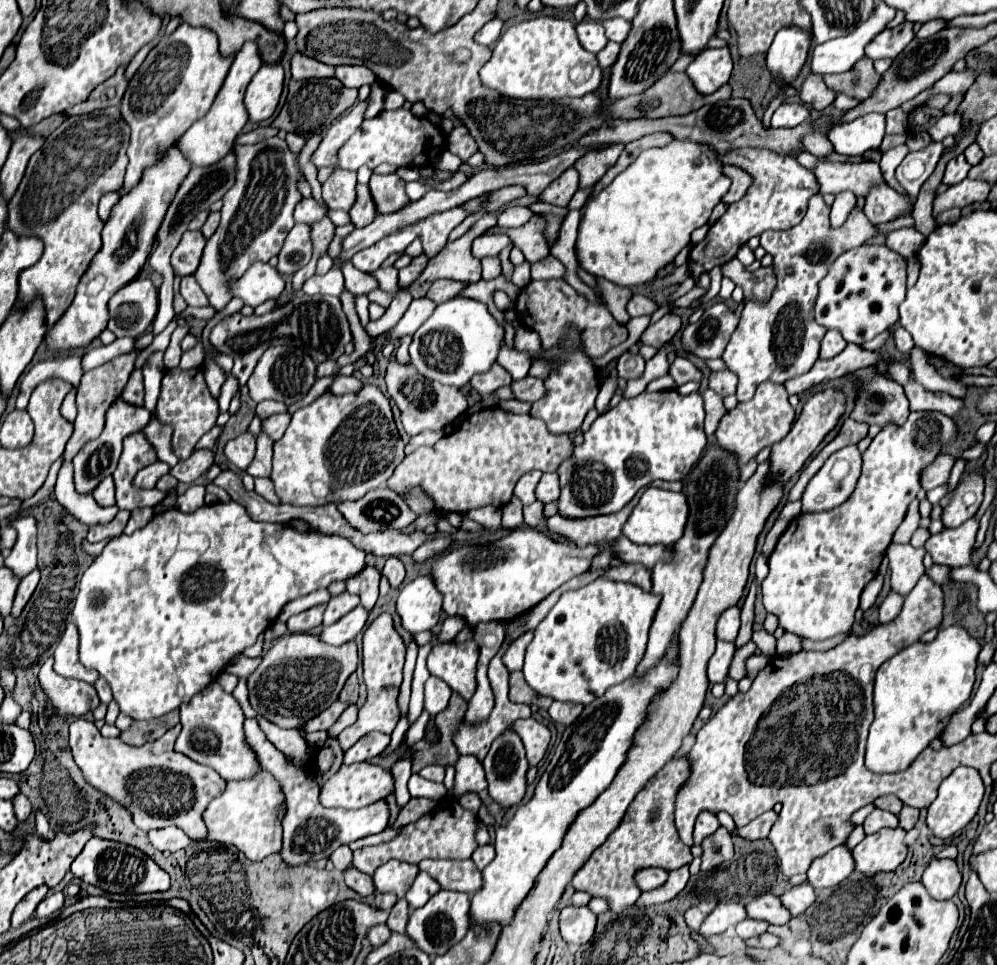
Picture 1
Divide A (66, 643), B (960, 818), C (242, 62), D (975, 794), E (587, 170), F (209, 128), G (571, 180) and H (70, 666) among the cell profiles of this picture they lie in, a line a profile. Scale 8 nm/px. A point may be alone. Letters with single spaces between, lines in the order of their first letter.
A H
B D
C F
E
G

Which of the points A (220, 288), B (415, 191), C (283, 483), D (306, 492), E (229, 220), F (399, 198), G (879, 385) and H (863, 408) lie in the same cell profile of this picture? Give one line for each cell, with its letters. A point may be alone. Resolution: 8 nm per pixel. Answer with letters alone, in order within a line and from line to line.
A E
B
C D
F
G H

